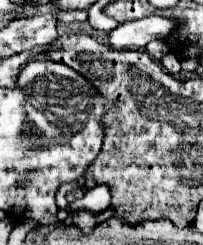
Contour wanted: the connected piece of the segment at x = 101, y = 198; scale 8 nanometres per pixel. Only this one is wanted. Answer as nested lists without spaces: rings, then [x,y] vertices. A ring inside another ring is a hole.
[[[95,185],[93,189],[87,189],[85,195],[77,201],[69,203],[68,209],[70,211],[77,211],[77,209],[91,209],[93,213],[101,213],[107,209],[111,201],[111,195],[109,195],[109,189],[105,185]]]

